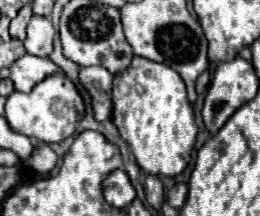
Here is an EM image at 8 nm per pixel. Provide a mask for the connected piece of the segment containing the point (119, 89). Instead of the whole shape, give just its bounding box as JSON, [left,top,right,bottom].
[112,57,198,177]

